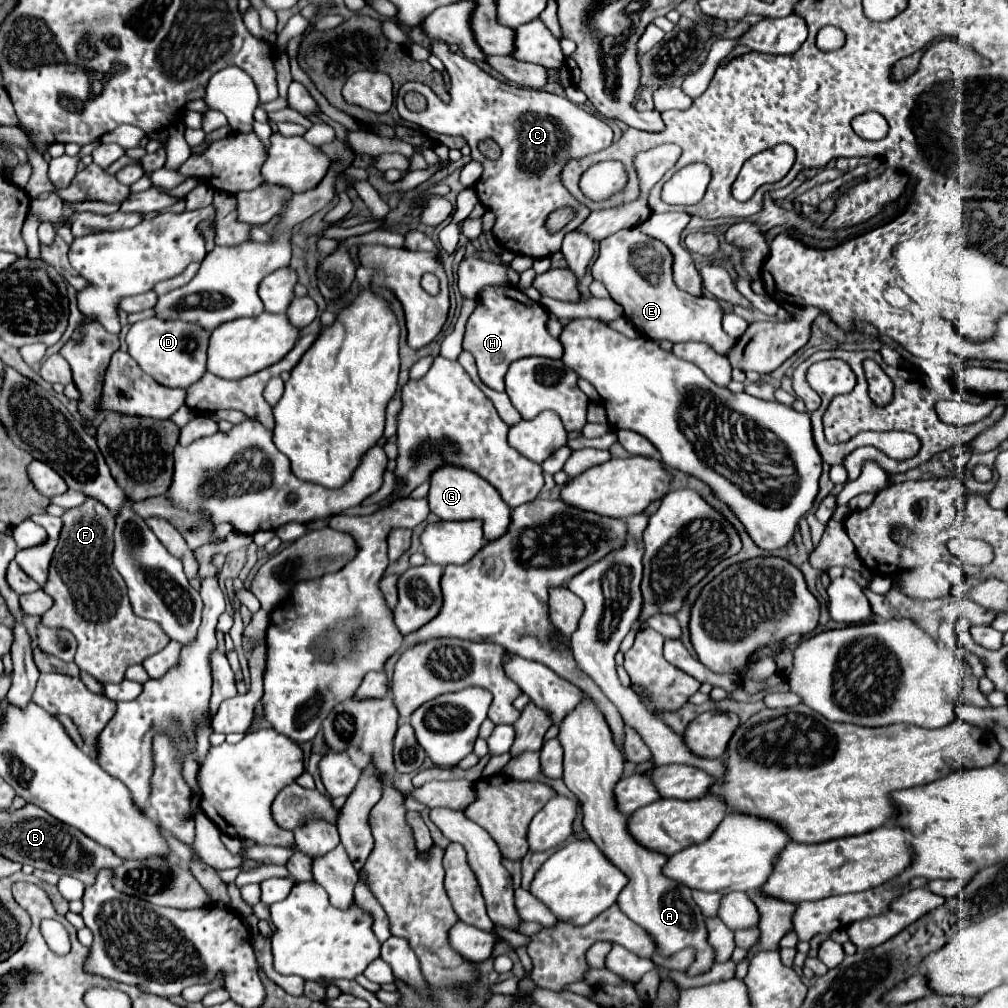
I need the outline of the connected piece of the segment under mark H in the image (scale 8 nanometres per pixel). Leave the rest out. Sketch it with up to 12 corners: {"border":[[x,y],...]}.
{"border":[[513,287],[481,289],[463,347],[481,381],[505,391],[507,367],[561,359],[549,315]]}

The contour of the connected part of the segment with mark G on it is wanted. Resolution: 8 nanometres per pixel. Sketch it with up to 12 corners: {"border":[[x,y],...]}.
{"border":[[465,467],[429,477],[429,509],[439,519],[483,519],[499,539],[511,509],[497,489]]}

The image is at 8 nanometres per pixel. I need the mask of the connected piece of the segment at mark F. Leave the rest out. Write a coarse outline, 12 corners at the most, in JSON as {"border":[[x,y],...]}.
{"border":[[61,515],[43,587],[79,669],[119,683],[171,639],[111,563],[115,515]]}

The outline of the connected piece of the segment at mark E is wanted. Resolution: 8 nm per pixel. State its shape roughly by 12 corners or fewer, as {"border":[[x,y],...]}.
{"border":[[635,227],[599,243],[593,279],[645,337],[735,345],[717,299],[673,283],[667,245]]}

